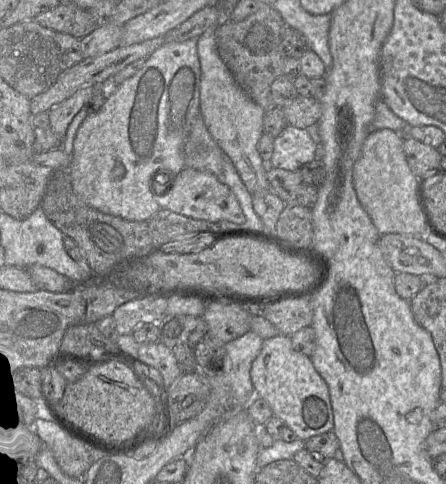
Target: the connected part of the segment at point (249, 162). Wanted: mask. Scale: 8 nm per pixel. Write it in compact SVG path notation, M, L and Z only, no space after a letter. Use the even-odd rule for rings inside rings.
M217 27L208 28L197 40L197 53L201 68L200 114L212 138L232 161L249 192L253 194L269 191L270 183L267 178L266 162L262 160L257 149L258 141L264 133L263 121L265 110L238 84L220 58L215 38Z

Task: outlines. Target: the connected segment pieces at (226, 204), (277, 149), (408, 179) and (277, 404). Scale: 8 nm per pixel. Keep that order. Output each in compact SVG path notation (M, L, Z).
M185 167L175 176L172 188L170 181L170 190L164 195L155 195L155 198L161 209L193 219L209 222L230 221L236 224L245 222L245 216L233 191L210 172Z
M287 125L274 139L271 165L275 168L299 171L304 164L315 159L316 148L317 144L307 129Z
M387 128L369 133L353 167L353 184L359 202L381 235L408 234L425 240L427 226L415 196L418 177L408 165L403 139L404 136Z
M279 334L263 340L260 353L252 362L250 377L255 396L265 399L273 416L281 419L298 439L307 441L313 436L333 431L329 388L310 358L293 348L290 336Z

